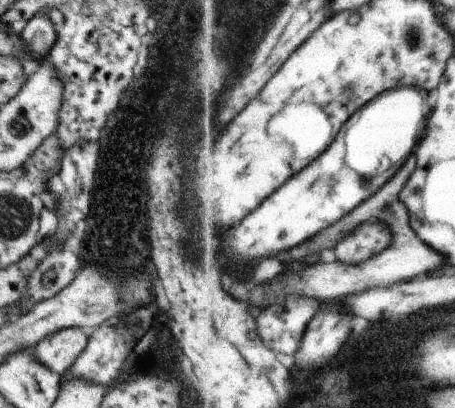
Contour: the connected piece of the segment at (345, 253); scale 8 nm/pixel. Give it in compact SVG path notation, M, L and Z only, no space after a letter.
M366 222L350 238L338 244L338 258L350 264L362 264L370 256L382 254L392 242L392 236L384 224Z

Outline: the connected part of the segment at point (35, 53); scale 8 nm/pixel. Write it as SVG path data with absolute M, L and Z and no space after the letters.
M47 12L37 13L24 23L24 28L19 33L19 40L27 47L27 54L32 59L38 59L40 63L47 58L59 33L47 18Z

